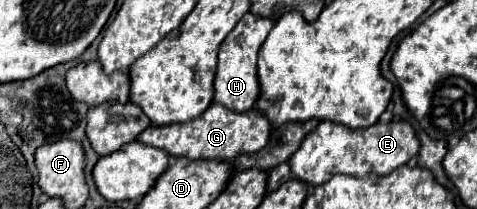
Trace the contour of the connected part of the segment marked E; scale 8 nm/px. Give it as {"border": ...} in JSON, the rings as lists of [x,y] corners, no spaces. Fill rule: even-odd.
{"border":[[[321,121],[319,127],[305,137],[297,153],[293,153],[289,165],[297,179],[309,185],[321,185],[339,173],[355,175],[355,177],[369,175],[369,173],[387,175],[397,167],[405,165],[411,157],[415,157],[419,153],[419,147],[421,147],[419,137],[407,121],[377,123],[373,127],[365,127],[363,131],[355,131],[341,123]]]}

